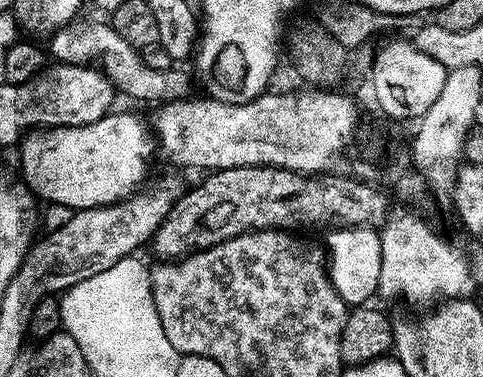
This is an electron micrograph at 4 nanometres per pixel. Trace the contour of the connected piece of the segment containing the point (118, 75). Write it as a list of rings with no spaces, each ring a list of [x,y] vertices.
[[[77,18],[51,34],[48,43],[52,59],[65,64],[84,64],[97,59],[100,69],[110,78],[116,91],[135,100],[147,100],[155,104],[184,99],[190,95],[191,78],[185,71],[178,68],[166,72],[155,70],[147,64],[140,49],[125,41],[114,25],[83,19]]]

